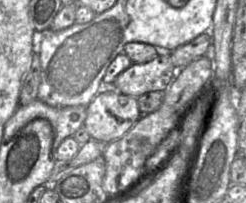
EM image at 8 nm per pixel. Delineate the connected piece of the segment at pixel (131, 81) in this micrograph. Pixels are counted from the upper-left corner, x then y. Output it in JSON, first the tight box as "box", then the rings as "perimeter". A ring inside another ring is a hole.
{"box":[114,52,177,98],"perimeter":[[[165,52],[145,63],[132,63],[116,77],[114,86],[118,92],[135,98],[148,92],[163,93],[177,72],[170,52]]]}

